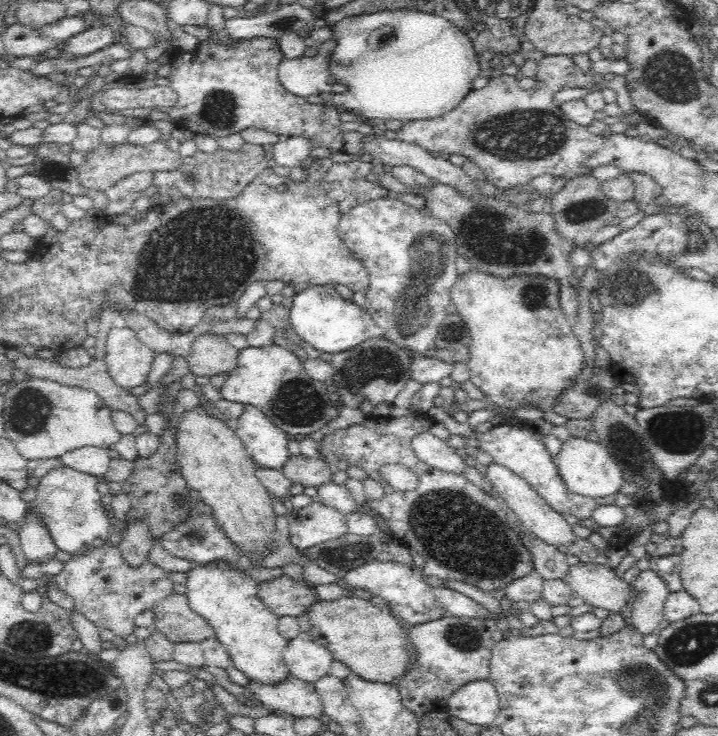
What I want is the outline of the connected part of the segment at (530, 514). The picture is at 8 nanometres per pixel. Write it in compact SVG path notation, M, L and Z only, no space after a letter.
M494 461L485 466L483 473L490 481L490 484L493 485L497 494L503 498L514 514L521 520L521 524L530 533L534 533L544 543L552 544L554 547L561 546L562 544L568 545L574 541L575 534L572 531L572 527L566 523L564 515L550 508L546 501L521 476L514 474L514 472L508 470L502 464Z

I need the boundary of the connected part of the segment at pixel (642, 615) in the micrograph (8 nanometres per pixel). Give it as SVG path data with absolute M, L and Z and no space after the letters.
M652 570L639 572L634 580L634 589L638 594L636 606L631 612L631 626L642 635L658 632L663 621L664 606L670 596L670 591L660 576Z

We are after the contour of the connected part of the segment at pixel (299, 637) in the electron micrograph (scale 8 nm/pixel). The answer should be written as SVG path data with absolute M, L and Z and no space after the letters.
M308 632L298 633L287 642L283 652L283 661L293 678L306 683L316 683L327 676L333 654L318 644Z

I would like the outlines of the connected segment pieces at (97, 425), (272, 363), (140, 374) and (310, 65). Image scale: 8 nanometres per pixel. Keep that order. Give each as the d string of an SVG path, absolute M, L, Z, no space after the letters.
M27 379L16 382L4 395L6 436L26 460L59 458L84 446L109 450L121 439L113 425L112 409L104 406L94 391L54 380Z
M273 342L264 347L249 346L240 350L236 366L219 388L219 396L230 402L259 408L290 437L305 437L325 429L338 415L338 404L330 384L315 384L294 354Z
M110 328L105 347L106 368L116 385L128 390L144 384L156 354L131 328Z
M330 39L319 46L320 52L314 58L304 56L300 60L284 60L277 73L282 87L302 98L346 94L348 87L334 79L330 71L330 60L336 45L335 39Z

